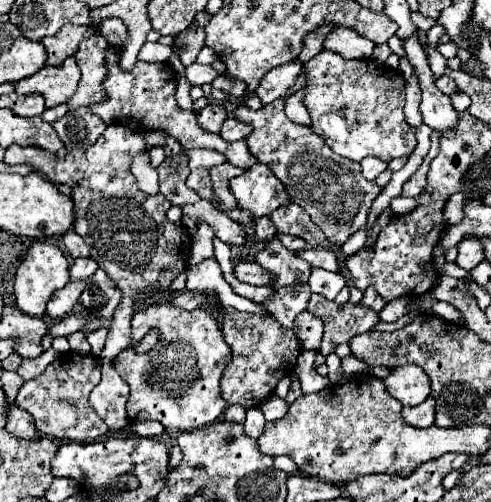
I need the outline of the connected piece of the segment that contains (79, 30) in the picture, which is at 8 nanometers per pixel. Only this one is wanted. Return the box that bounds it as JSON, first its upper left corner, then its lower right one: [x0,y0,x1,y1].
[43,25,95,65]

